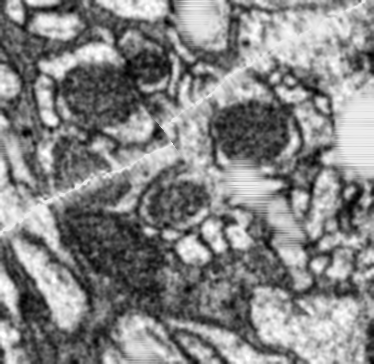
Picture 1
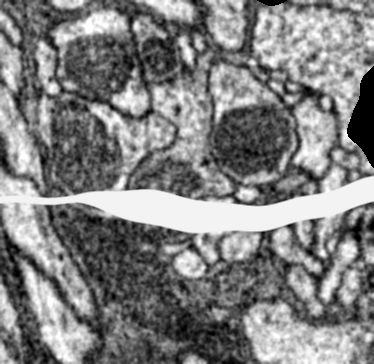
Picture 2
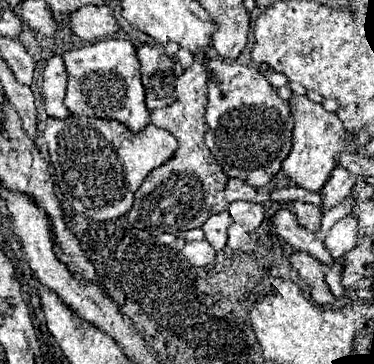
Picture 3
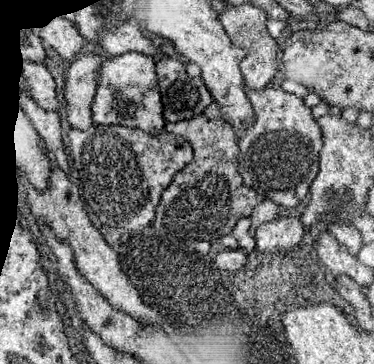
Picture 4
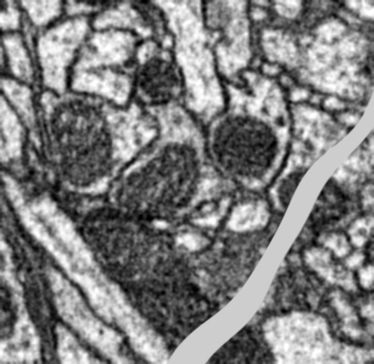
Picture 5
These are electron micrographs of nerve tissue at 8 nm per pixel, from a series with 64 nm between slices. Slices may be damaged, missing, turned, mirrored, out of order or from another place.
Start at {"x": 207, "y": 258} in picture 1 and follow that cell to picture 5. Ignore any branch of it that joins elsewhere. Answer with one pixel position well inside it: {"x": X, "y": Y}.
{"x": 195, "y": 242}

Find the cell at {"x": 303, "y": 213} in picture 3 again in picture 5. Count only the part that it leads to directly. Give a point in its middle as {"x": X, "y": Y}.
{"x": 338, "y": 244}

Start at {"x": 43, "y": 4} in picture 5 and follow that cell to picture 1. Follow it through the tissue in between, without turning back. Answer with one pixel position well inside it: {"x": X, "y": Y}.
{"x": 14, "y": 10}

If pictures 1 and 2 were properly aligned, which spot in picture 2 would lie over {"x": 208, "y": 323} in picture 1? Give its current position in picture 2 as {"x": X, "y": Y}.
{"x": 196, "y": 338}

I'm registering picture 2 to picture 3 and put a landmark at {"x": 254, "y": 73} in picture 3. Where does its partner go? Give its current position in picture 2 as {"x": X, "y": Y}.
{"x": 257, "y": 74}

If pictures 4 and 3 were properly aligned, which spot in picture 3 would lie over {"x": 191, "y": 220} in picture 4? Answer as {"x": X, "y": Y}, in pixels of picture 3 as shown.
{"x": 168, "y": 211}

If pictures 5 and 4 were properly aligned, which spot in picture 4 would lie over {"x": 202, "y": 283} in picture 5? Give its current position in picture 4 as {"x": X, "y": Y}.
{"x": 250, "y": 301}

